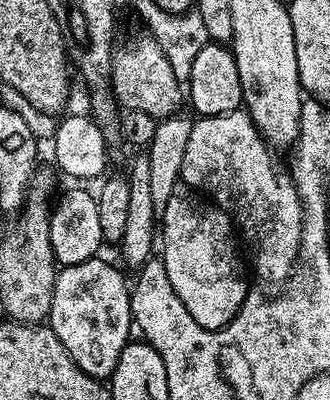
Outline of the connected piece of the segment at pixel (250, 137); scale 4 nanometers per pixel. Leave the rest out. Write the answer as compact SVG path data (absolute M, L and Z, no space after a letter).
M244 108L236 109L230 113L223 115L215 115L214 117L198 116L194 120L191 127L191 139L187 139L187 152L183 155L183 167L181 168L181 181L184 182L190 190L196 191L198 194L204 195L212 204L216 205L222 213L229 216L230 221L233 222L236 232L239 234L240 240L243 242L244 248L247 250L247 257L253 260L253 269L265 281L285 281L289 277L289 272L294 272L295 266L299 261L299 254L301 252L301 200L293 186L293 178L289 176L284 168L277 166L274 150L271 148L268 141L262 137L261 133L255 127L255 123L249 118L248 113Z

